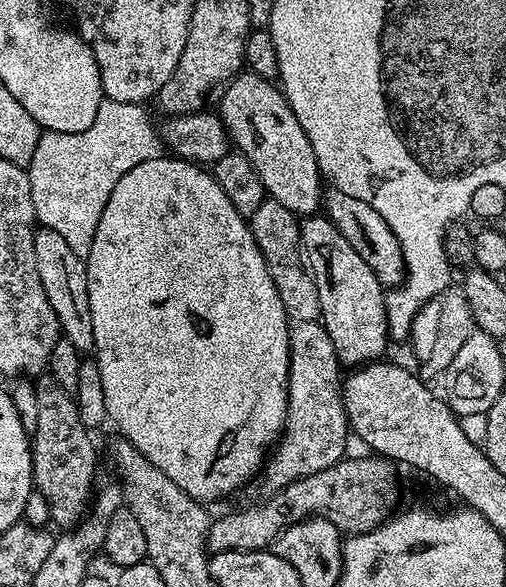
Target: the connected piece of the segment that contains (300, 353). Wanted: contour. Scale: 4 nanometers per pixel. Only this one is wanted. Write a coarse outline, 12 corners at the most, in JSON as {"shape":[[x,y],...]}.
{"shape":[[318,319],[290,328],[286,424],[266,493],[347,454],[336,345]]}

